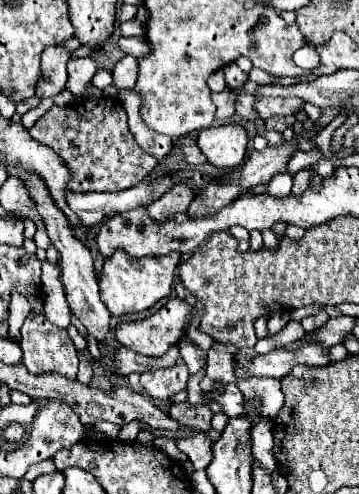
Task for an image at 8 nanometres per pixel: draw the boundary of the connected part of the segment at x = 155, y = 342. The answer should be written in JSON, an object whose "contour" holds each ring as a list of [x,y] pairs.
{"contour":[[[180,298],[168,300],[154,316],[140,322],[122,322],[114,328],[114,336],[120,344],[140,352],[144,356],[162,356],[186,332],[186,316],[192,306]]]}

